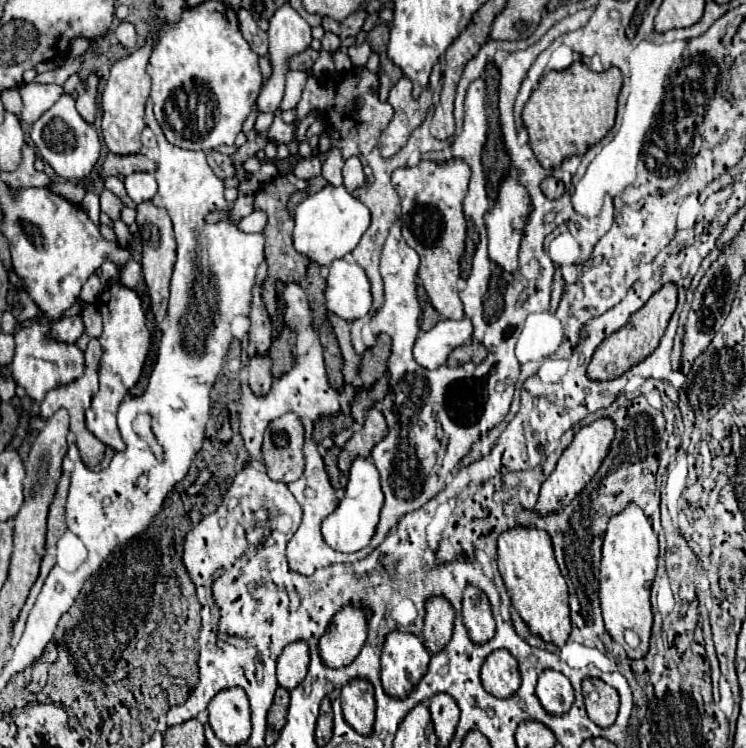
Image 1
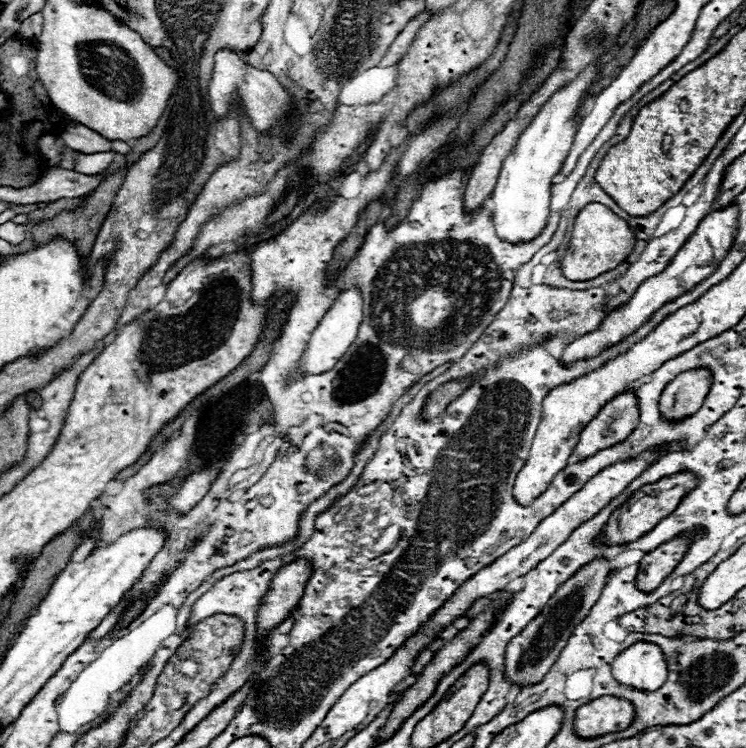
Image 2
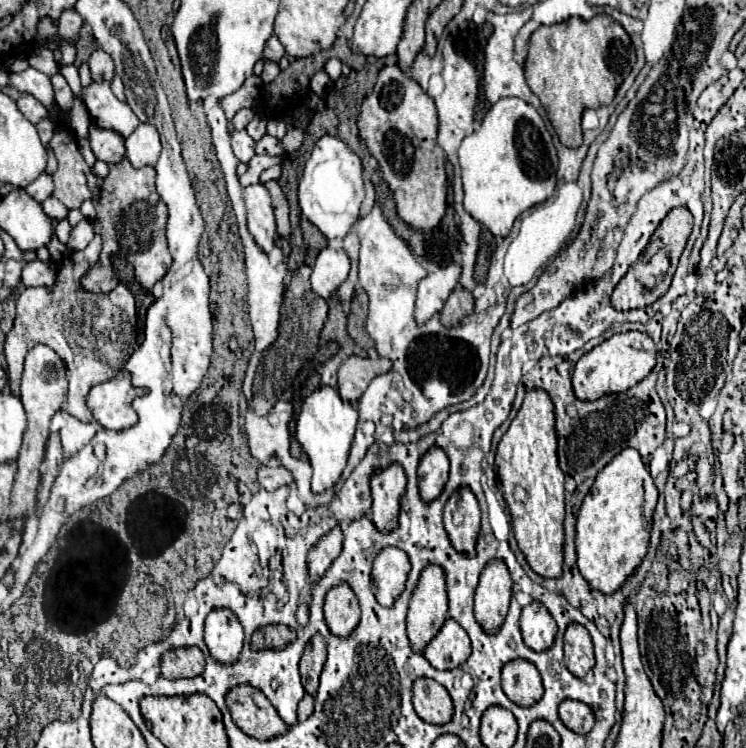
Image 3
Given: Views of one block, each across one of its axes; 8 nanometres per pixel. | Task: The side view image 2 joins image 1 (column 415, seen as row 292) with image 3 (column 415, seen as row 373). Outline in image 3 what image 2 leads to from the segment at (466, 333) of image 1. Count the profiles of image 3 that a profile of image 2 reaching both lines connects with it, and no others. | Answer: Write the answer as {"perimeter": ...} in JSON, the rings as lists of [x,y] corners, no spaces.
{"perimeter":[[[448,264],[434,274],[428,274],[420,286],[418,286],[418,298],[416,298],[416,324],[428,322],[434,314],[438,314],[456,284],[460,282],[460,266],[458,264]]]}

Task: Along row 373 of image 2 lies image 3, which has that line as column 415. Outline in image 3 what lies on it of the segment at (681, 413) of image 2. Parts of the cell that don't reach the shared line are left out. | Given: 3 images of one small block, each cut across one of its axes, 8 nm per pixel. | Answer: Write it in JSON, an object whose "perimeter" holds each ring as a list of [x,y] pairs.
{"perimeter":[[[420,678],[414,682],[414,710],[416,714],[434,726],[442,726],[444,722],[452,720],[452,698],[442,684],[430,678]]]}

